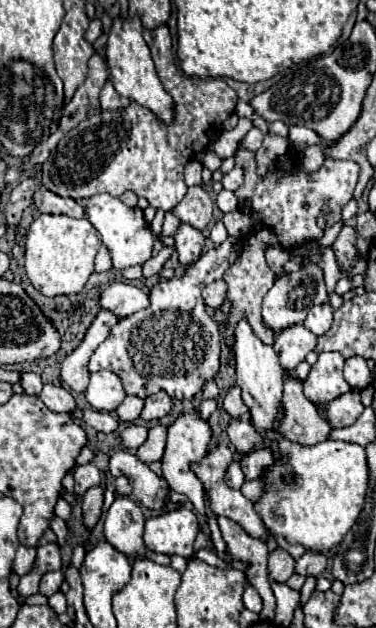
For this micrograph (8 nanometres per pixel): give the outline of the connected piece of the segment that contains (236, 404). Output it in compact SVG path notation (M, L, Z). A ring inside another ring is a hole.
M233 385L227 395L225 395L225 401L223 401L223 409L231 415L231 417L243 417L245 413L249 413L249 407L243 403L241 399L241 387L239 385Z

